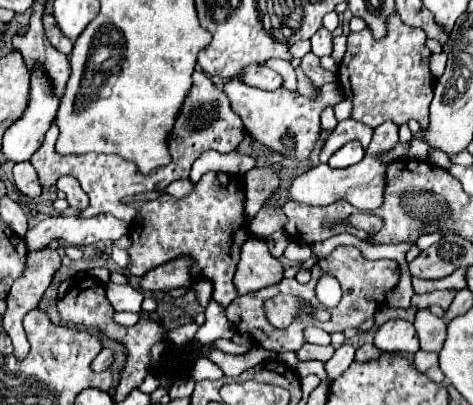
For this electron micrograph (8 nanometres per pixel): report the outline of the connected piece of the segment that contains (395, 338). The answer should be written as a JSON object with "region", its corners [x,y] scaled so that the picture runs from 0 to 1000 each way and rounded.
{"region":[[[818,790],[793,815],[789,849],[805,869],[882,869],[886,840],[877,805],[860,790]]]}

